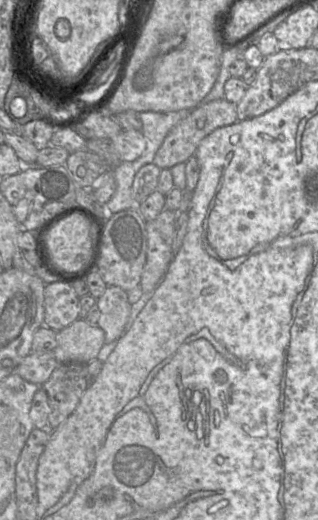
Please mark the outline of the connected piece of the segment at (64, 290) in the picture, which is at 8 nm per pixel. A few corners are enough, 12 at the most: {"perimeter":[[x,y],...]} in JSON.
{"perimeter":[[72,284],[44,289],[44,326],[58,332],[79,319]]}

